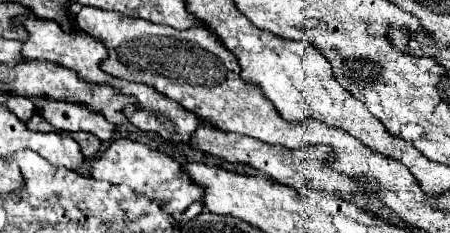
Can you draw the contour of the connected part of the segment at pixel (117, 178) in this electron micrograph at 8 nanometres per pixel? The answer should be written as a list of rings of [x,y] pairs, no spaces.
[[[117,138],[107,144],[99,158],[89,166],[85,176],[93,180],[107,180],[111,184],[127,184],[135,194],[155,200],[167,214],[183,212],[193,202],[201,200],[201,190],[197,190],[197,186],[193,186],[193,182],[189,182],[189,178],[181,174],[181,164],[177,160],[129,138]]]

